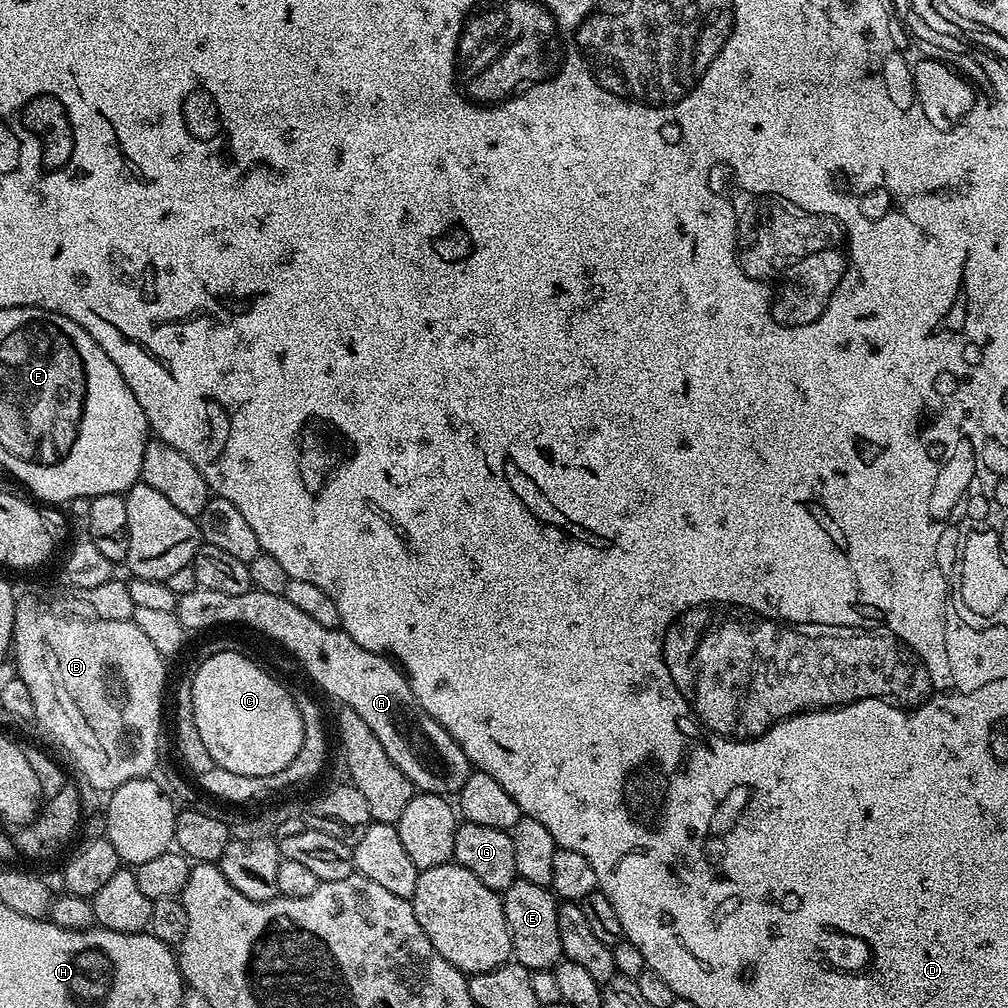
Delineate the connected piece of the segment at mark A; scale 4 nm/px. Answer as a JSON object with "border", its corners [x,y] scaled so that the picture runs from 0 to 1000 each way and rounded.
{"border":[[[196,582],[176,594],[174,608],[188,628],[218,623],[221,619],[239,619],[279,639],[323,689],[338,694],[338,699],[351,704],[371,724],[371,732],[379,736],[379,744],[387,748],[387,756],[407,772],[410,783],[448,792],[462,780],[462,772],[470,765],[468,758],[452,733],[419,704],[400,666],[386,652],[355,641],[336,622],[324,623],[319,616],[313,615],[311,608],[302,608],[277,586],[249,585],[227,590]]]}

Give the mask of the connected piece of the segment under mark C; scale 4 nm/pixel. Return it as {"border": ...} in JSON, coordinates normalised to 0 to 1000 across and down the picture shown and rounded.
{"border":[[[214,647],[206,651],[194,663],[188,676],[192,696],[192,720],[208,746],[213,761],[242,769],[268,769],[291,756],[302,734],[302,717],[296,701],[290,695],[290,688],[281,683],[262,663],[257,663],[246,651],[238,647]]]}

